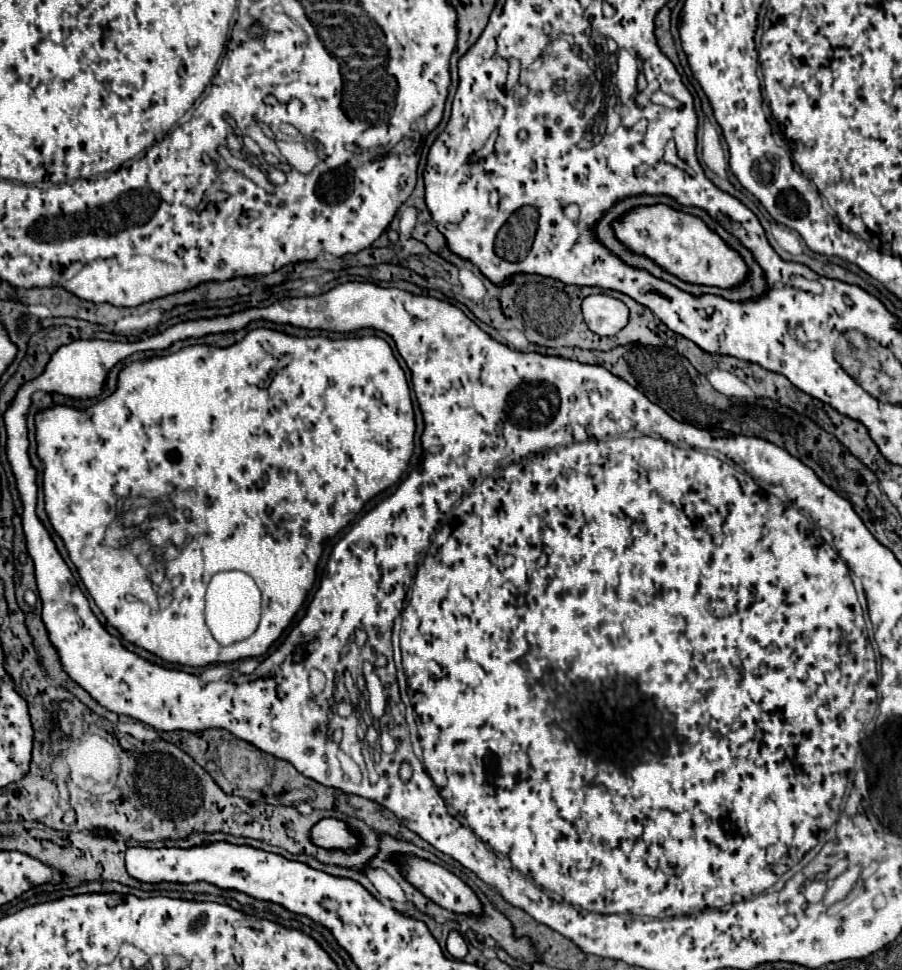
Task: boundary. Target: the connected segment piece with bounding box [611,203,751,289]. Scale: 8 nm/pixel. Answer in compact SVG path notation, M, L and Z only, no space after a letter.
M665 203L633 207L613 223L613 233L629 251L651 259L655 265L693 285L709 285L733 289L749 279L749 265L743 255L731 249L715 231L711 231L701 217L677 211Z

